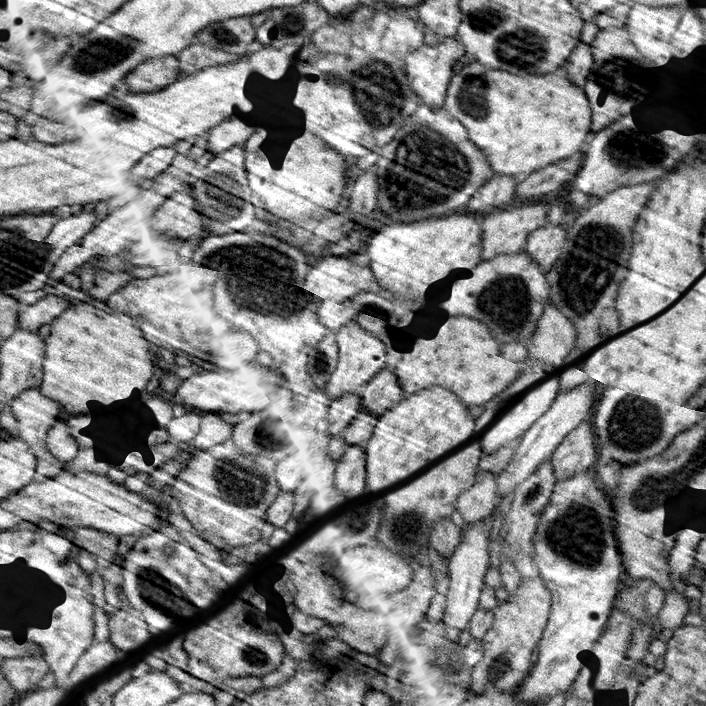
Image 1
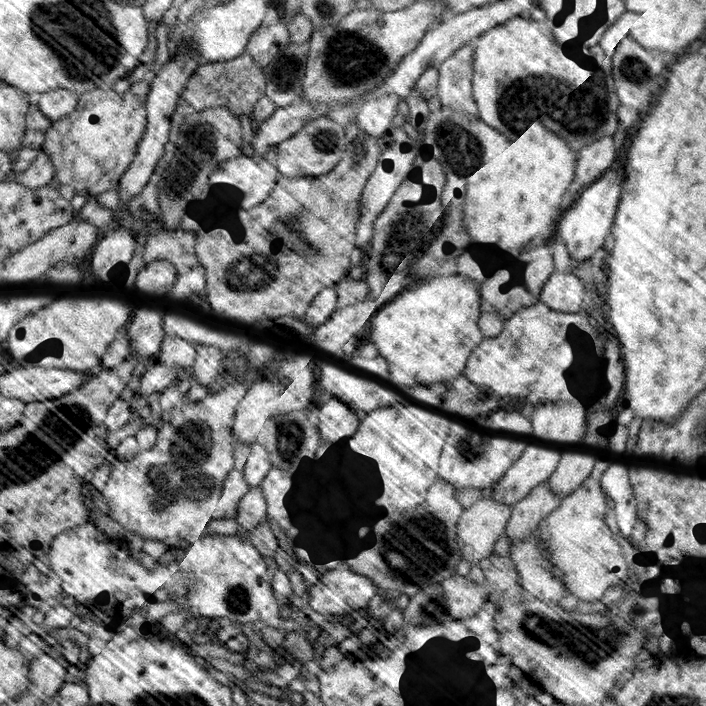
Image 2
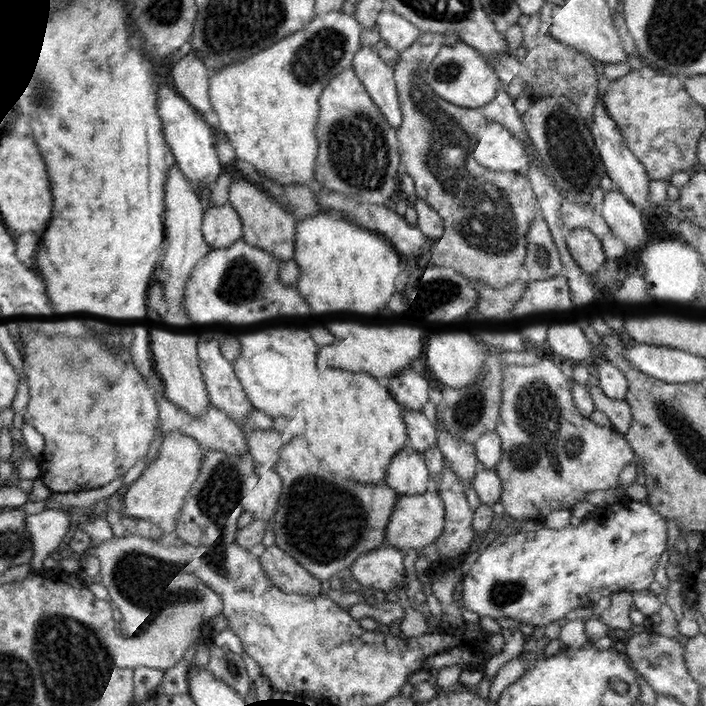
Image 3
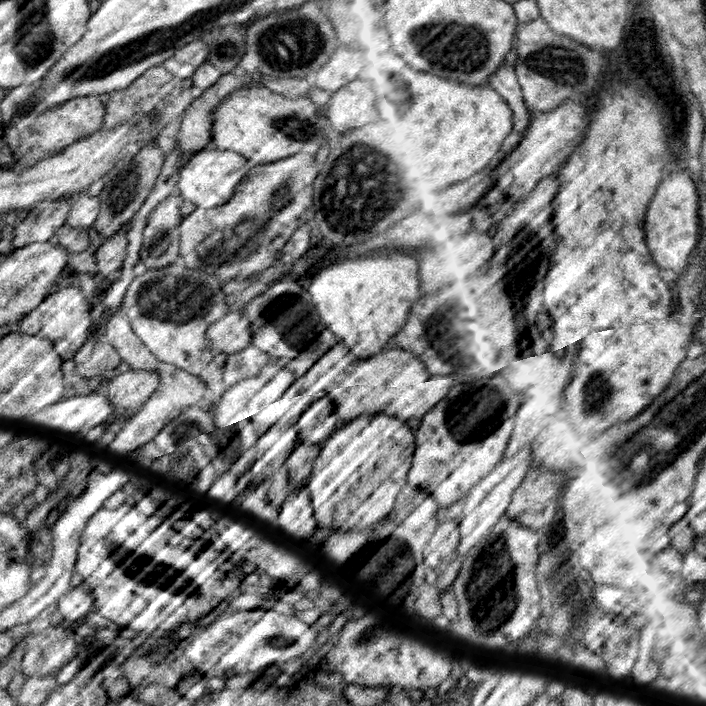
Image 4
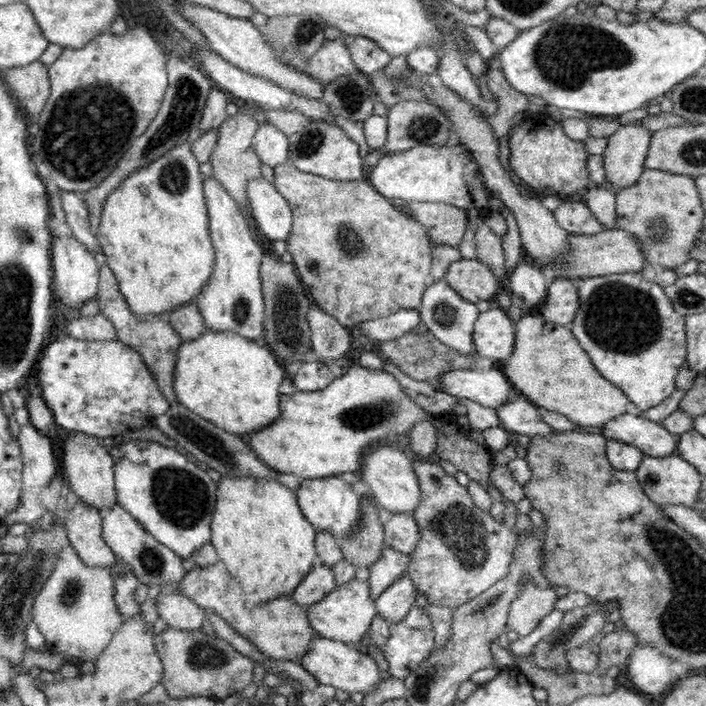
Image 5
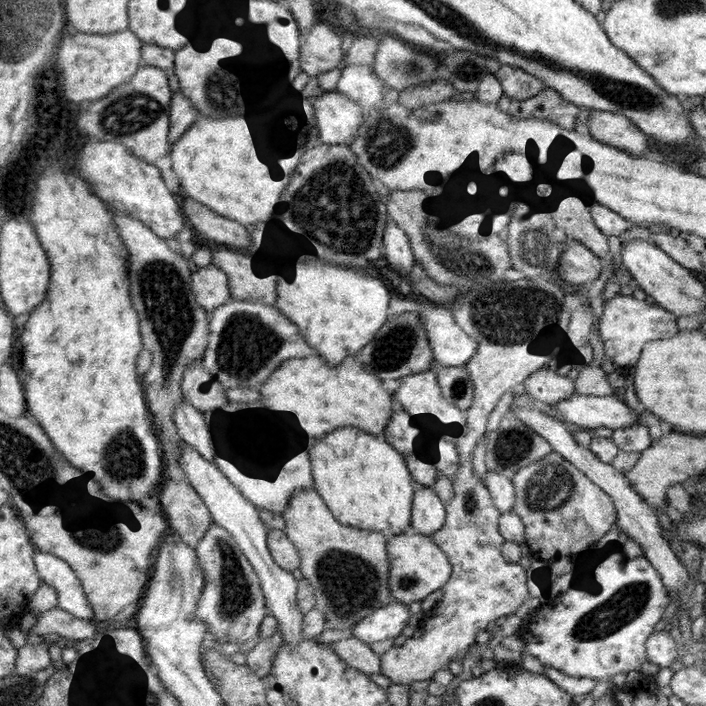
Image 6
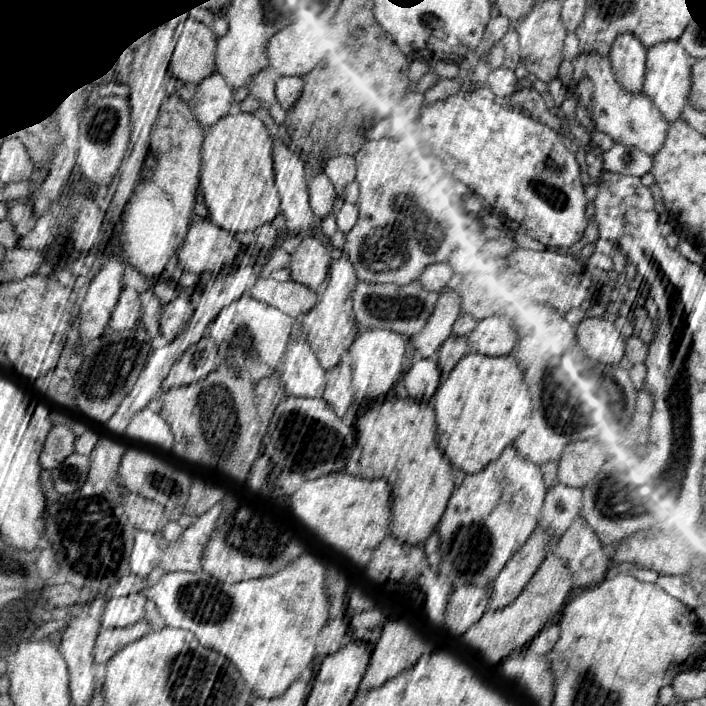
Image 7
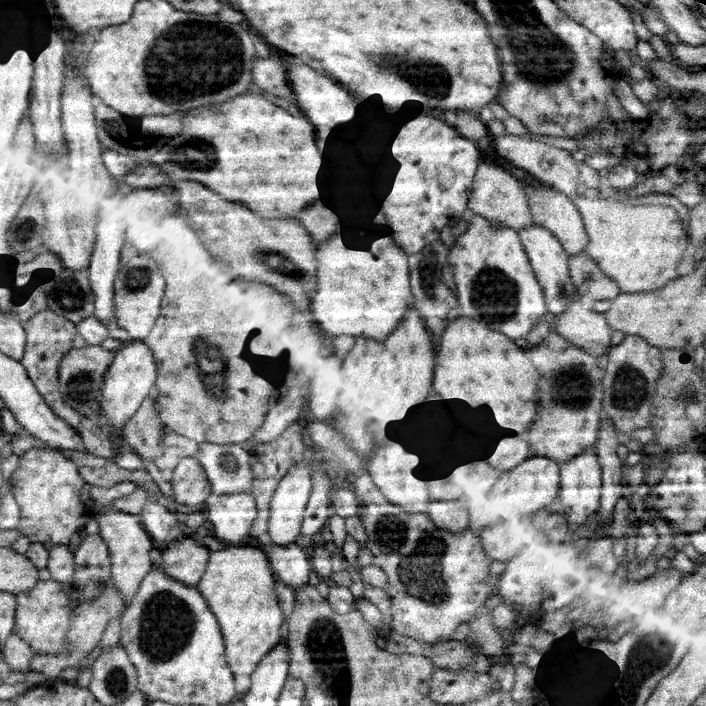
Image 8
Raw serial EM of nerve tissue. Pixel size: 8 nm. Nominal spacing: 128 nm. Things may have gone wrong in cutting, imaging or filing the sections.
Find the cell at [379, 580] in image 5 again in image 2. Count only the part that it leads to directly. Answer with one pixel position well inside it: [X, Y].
[279, 486]

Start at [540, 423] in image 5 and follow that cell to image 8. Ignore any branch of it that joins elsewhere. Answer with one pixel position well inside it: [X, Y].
[291, 564]

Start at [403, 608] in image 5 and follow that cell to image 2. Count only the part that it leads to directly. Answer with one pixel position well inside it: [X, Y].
[252, 510]

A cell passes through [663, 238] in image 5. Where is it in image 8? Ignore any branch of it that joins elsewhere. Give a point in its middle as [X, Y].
[43, 615]

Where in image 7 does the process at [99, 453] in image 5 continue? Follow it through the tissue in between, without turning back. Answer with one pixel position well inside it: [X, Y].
[465, 608]

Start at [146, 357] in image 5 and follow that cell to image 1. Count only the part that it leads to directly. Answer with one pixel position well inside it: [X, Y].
[502, 232]

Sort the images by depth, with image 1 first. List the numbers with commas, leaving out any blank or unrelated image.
1, 6, 4, 7, 3, 2, 8, 5

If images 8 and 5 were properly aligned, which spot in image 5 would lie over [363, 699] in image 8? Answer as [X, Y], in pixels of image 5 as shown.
[598, 525]

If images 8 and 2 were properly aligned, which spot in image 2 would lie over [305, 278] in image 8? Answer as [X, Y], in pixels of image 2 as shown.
[411, 291]

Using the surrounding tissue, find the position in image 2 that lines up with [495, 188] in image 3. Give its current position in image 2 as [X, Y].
[252, 230]

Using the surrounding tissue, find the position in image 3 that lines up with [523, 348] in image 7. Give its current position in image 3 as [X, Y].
[381, 481]

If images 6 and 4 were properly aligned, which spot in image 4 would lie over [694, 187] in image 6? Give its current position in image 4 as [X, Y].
[1, 175]

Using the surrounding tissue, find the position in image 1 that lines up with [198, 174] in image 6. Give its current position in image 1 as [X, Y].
[557, 140]

